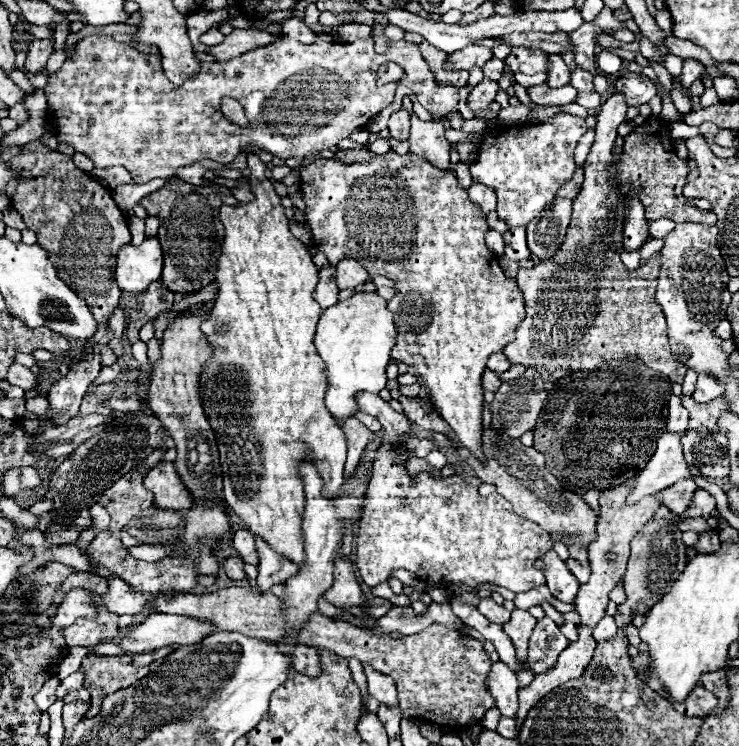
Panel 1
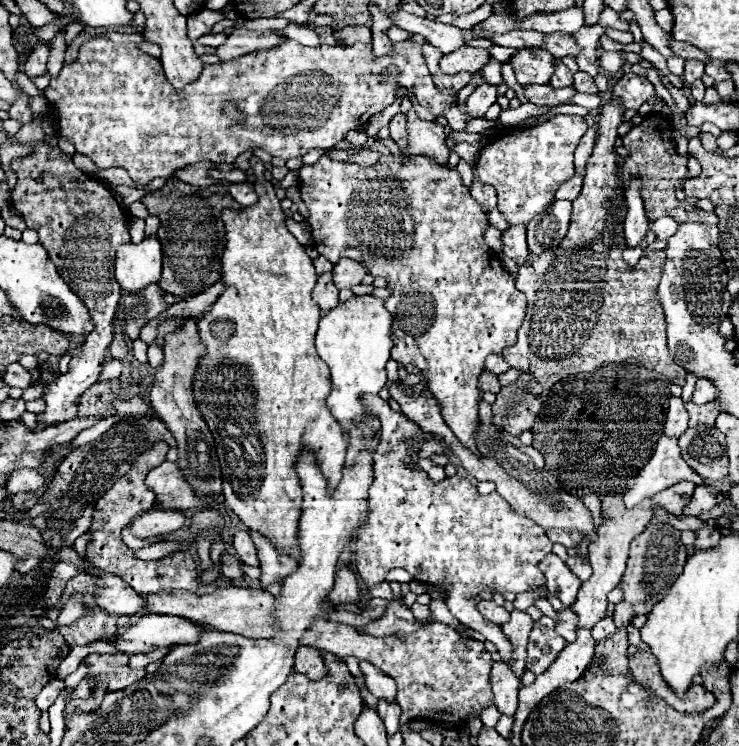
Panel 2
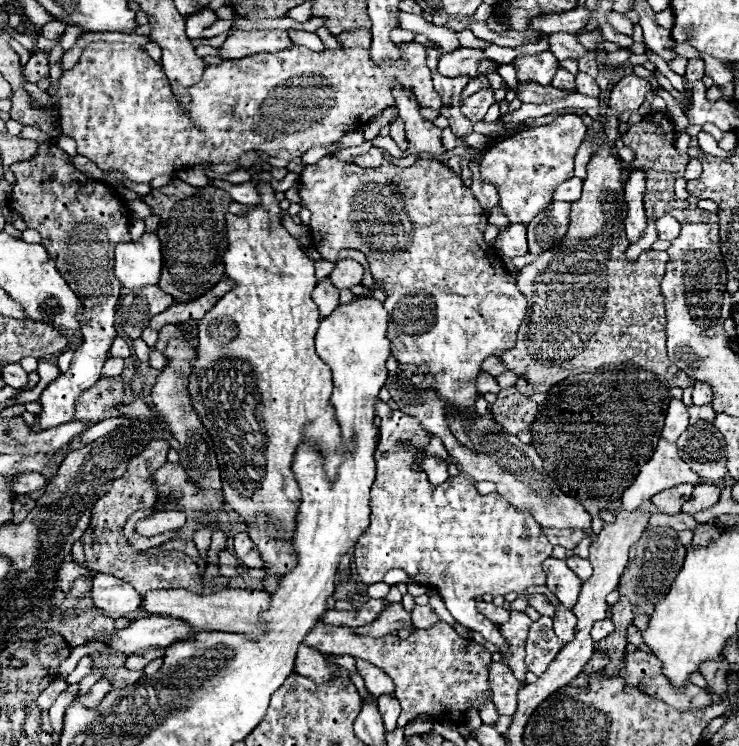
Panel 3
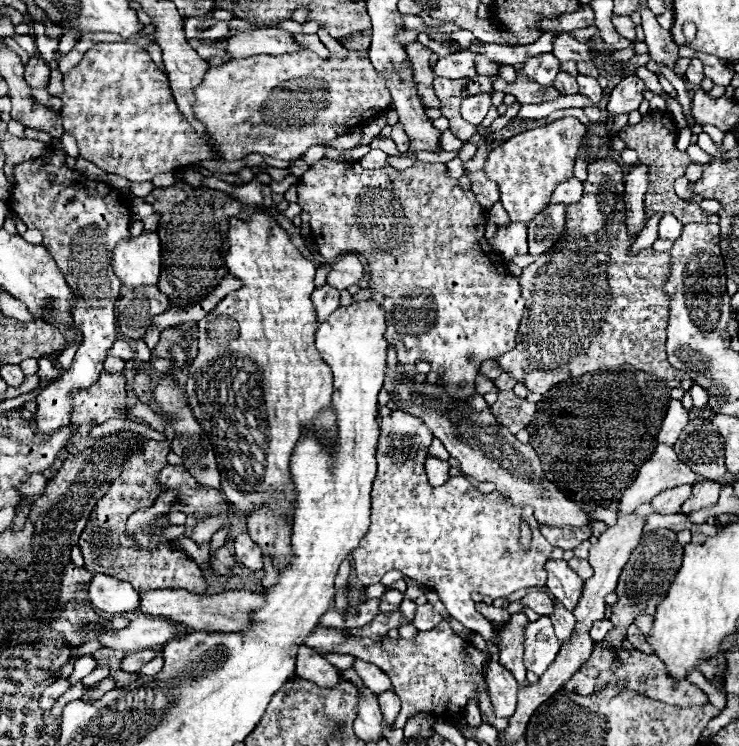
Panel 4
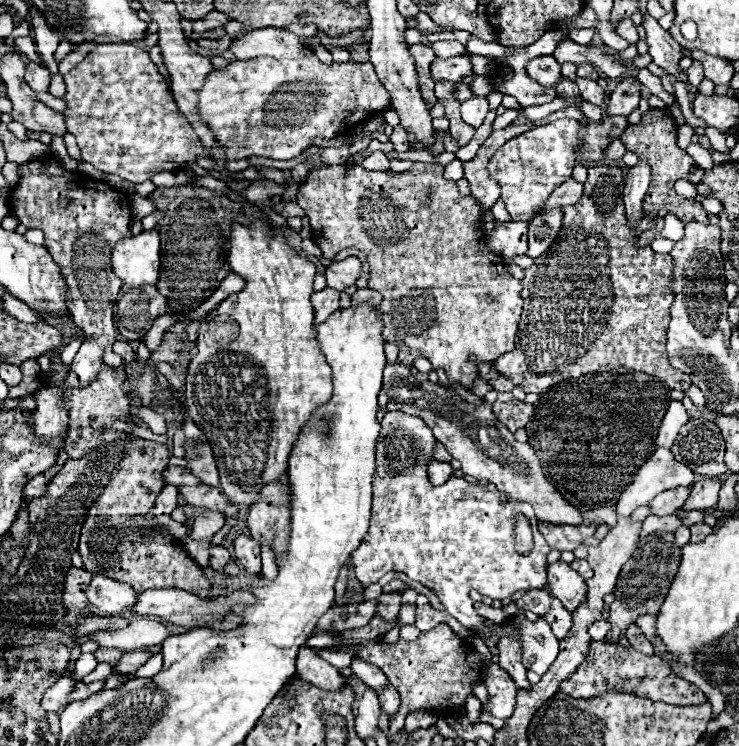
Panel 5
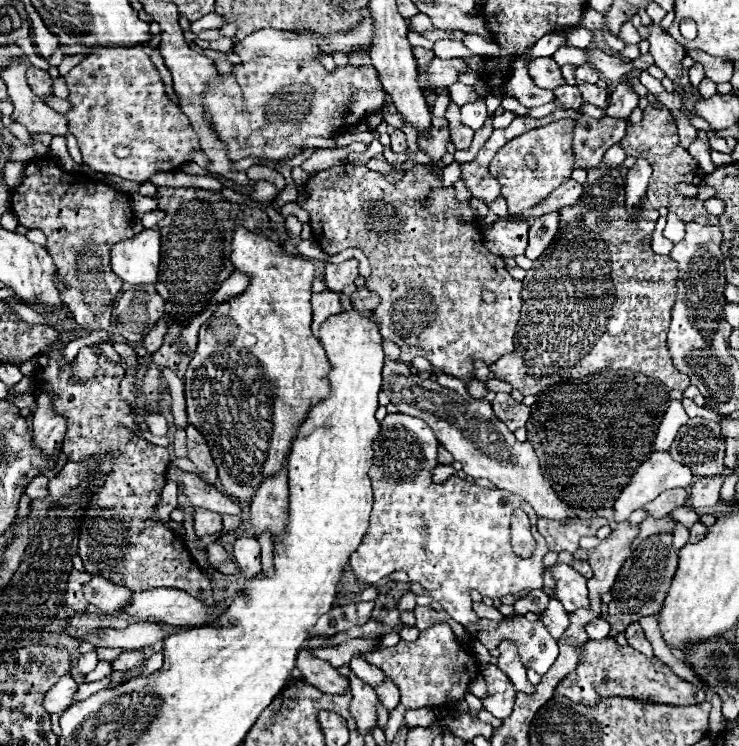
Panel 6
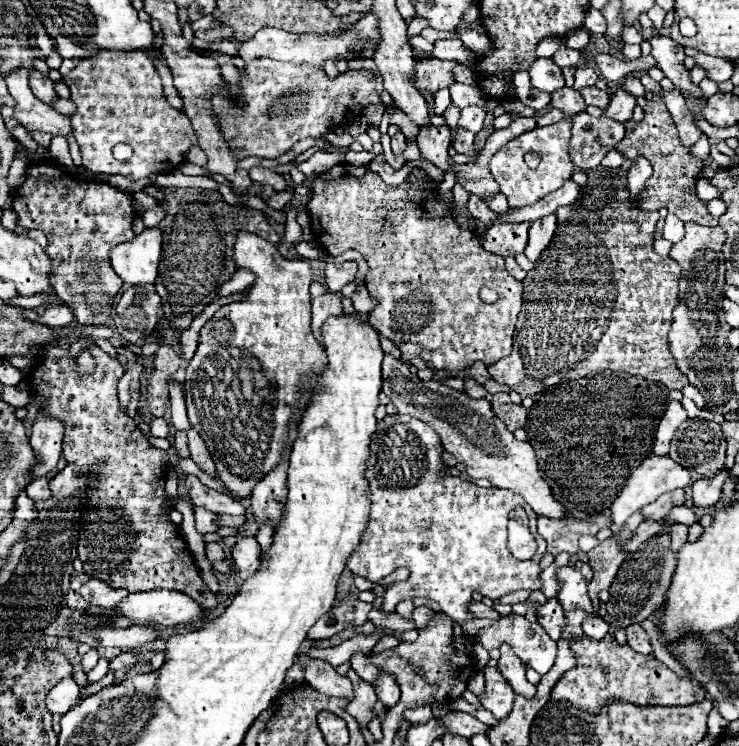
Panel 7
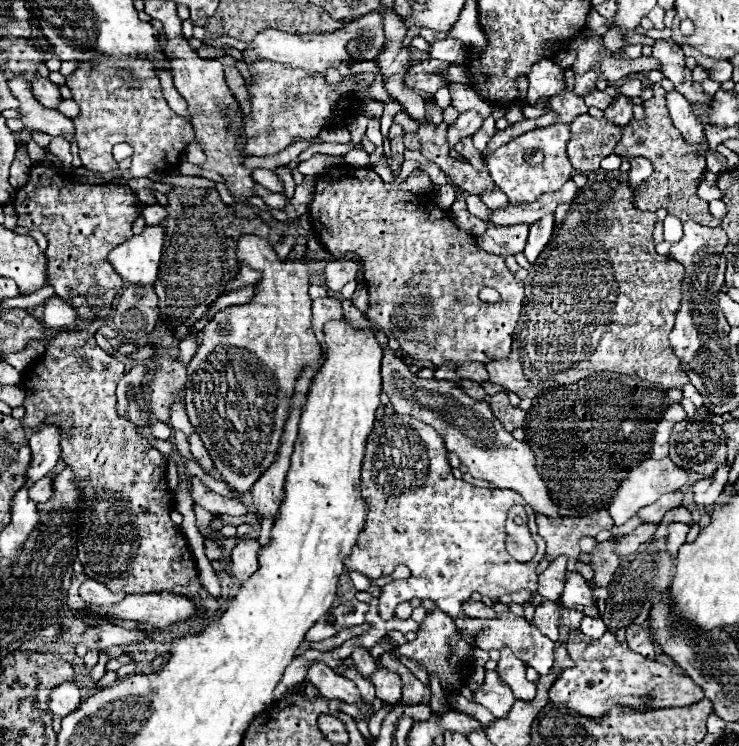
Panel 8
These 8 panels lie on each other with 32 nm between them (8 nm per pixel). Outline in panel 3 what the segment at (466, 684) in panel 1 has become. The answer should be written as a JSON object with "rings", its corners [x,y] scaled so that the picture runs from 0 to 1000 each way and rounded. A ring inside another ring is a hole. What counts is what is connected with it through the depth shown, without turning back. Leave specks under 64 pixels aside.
{"rings":[[[428,834],[428,839],[422,842],[422,847],[414,850],[409,863],[428,869],[436,877],[474,877],[517,895],[533,912],[533,928],[544,944],[544,954],[539,962],[541,976],[547,976],[558,962],[568,957],[579,957],[590,965],[598,962],[609,971],[617,971],[628,965],[639,944],[650,949],[652,941],[663,936],[663,874],[641,861],[633,863],[633,858],[622,855],[604,834],[593,834],[579,845],[563,845],[552,858],[539,858],[539,853],[482,853],[474,842],[441,839],[436,834]]]}

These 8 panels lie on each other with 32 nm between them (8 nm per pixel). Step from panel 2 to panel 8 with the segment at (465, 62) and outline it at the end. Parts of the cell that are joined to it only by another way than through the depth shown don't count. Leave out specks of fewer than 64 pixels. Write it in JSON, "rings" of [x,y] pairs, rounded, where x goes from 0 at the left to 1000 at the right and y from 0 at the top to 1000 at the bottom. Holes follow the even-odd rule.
{"rings":[[[575,80],[556,90],[553,98],[548,102],[547,111],[551,117],[587,126],[598,115],[595,99],[590,99],[590,97],[598,97],[606,88],[609,88],[606,83]]]}

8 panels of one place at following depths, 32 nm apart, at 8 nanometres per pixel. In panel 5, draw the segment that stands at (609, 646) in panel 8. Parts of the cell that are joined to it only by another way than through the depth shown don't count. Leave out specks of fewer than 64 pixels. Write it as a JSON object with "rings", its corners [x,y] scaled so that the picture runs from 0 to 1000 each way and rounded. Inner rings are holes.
{"rings":[[[823,858],[798,861],[796,879],[788,887],[788,893],[782,893],[782,898],[771,903],[771,909],[760,914],[760,920],[755,922],[755,928],[769,930],[774,936],[806,936],[809,930],[817,930],[825,925],[844,928],[844,930],[863,930],[869,936],[874,933],[885,941],[901,941],[912,946],[936,946],[936,944],[955,941],[953,928],[942,922],[939,917],[909,903],[907,893],[896,882],[871,879],[869,874],[858,869],[844,869]]]}

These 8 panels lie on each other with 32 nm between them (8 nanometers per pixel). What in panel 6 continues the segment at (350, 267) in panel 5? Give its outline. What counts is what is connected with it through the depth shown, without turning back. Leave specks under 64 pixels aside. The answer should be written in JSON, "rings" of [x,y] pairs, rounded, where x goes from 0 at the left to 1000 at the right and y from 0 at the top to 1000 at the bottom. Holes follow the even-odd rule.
{"rings":[[[468,349],[460,354],[441,354],[441,383],[444,389],[463,391],[465,383],[476,381],[484,370],[484,349]]]}

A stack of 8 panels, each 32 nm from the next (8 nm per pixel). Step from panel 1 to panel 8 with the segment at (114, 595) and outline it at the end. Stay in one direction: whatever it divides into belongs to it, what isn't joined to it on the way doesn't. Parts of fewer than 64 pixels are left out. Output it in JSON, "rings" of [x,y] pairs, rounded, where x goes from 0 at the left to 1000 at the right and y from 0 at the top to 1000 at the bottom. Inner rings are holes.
{"rings":[[[116,777],[108,786],[108,799],[114,807],[127,810],[127,812],[143,812],[143,810],[160,810],[171,796],[152,796],[143,786],[127,780],[127,777]]]}

